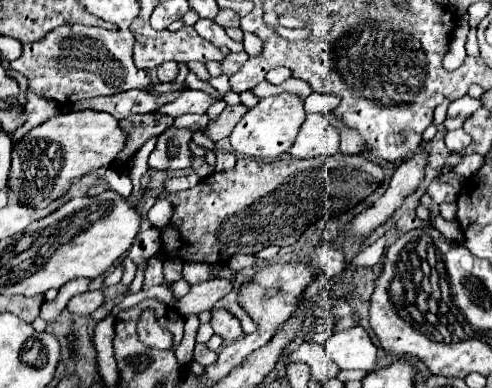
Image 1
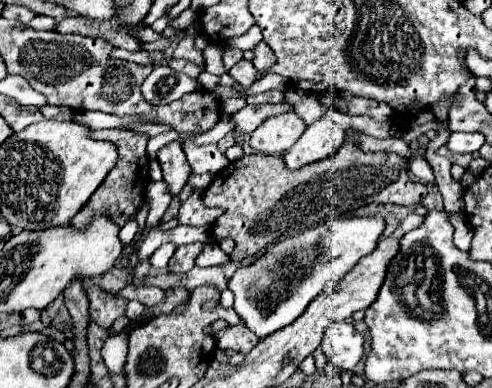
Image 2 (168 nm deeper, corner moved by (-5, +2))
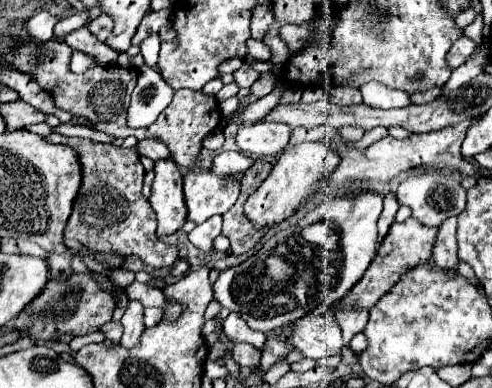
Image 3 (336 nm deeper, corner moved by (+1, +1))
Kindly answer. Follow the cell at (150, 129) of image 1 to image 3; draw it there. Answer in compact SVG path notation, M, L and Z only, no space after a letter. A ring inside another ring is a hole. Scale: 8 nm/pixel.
M53 133L47 139L51 143L65 143L73 147L81 155L81 165L85 171L81 195L77 195L77 203L73 203L73 213L65 227L67 239L75 239L99 253L137 255L143 263L155 269L171 267L177 261L177 249L157 237L157 215L149 201L141 195L145 169L139 161L137 149L115 147L111 143L95 143L81 137L65 137L59 133Z

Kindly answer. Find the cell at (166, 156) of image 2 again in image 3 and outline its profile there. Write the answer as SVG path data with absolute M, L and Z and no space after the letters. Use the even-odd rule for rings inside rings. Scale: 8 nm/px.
M173 159L155 161L155 179L149 203L157 213L159 237L171 235L183 227L187 215L183 201L183 175Z

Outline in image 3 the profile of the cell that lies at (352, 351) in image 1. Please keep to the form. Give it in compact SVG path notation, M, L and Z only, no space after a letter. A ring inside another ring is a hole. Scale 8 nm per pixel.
M311 315L303 321L297 319L285 327L275 329L273 333L289 331L289 341L309 359L321 359L329 355L341 355L343 349L343 333L337 321L325 315Z

